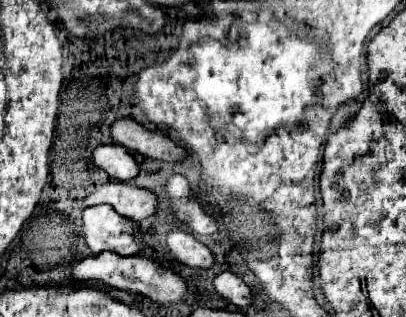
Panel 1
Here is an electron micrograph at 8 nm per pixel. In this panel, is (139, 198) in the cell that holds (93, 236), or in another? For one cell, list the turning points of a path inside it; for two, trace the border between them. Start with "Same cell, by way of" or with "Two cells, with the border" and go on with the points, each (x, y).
Two cells, with the border (85, 209), (90, 206), (109, 204), (124, 218), (129, 218), (138, 223)

